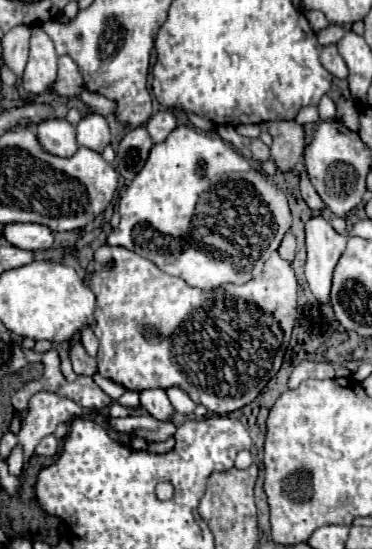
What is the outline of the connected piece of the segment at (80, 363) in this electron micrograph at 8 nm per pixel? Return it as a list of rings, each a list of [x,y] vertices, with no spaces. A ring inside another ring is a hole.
[[[76,341],[72,343],[72,349],[70,349],[70,359],[72,359],[74,371],[76,371],[78,375],[88,375],[88,377],[92,377],[92,375],[98,371],[96,359],[94,359],[94,357],[90,357],[90,355],[84,351],[82,343],[76,343]]]

